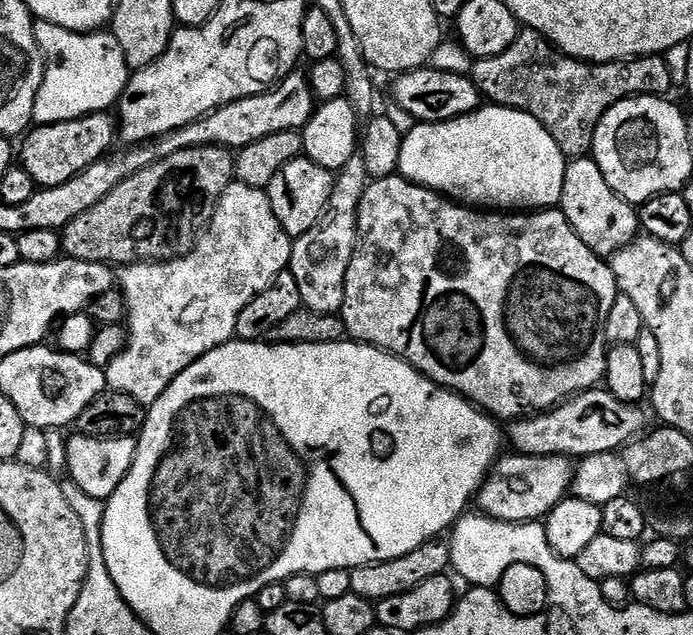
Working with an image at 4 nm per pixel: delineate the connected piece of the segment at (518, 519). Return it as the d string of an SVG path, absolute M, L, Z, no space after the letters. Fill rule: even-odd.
M501 455L488 469L474 496L474 504L485 516L515 524L536 522L547 517L548 512L565 499L572 474L566 456L512 456ZM504 456L504 457L503 457ZM540 516L540 517L539 517Z

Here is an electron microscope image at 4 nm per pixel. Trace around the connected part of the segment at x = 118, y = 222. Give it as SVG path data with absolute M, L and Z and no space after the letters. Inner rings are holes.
M207 144L197 148L183 148L178 154L170 154L170 158L162 158L154 162L154 166L146 166L146 170L138 170L130 178L123 180L98 206L90 206L78 218L74 218L62 230L64 236L65 257L86 262L98 262L112 266L127 266L143 261L148 252L148 244L152 248L160 248L165 244L173 257L184 256L196 243L201 232L207 228L216 209L216 203L234 180L234 156L229 149L219 144Z

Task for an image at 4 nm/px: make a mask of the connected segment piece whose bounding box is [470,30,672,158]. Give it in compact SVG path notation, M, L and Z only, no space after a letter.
M522 30L502 54L477 59L470 75L485 101L528 112L558 142L565 157L584 158L592 151L592 131L606 110L633 96L667 93L672 72L664 60L663 55L637 56L597 65L565 56L541 32Z

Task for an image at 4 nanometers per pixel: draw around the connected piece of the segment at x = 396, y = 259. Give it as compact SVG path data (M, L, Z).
M402 175L382 176L373 179L360 198L356 214L356 245L352 251L350 266L346 270L344 304L338 315L344 321L345 333L353 341L391 352L405 360L411 368L417 368L427 380L433 380L441 388L459 392L465 400L493 417L516 418L525 410L547 410L571 394L587 392L588 389L597 387L604 379L606 352L603 347L600 349L596 345L596 336L598 340L602 332L602 309L612 303L618 289L609 261L604 258L599 260L595 254L597 253L586 242L582 242L582 238L578 238L564 213L556 208L532 210L527 214L477 210L410 182Z

